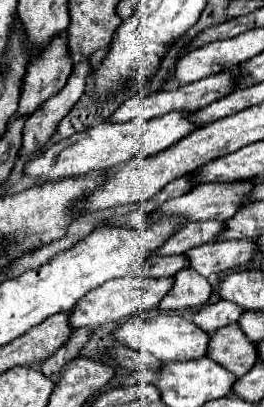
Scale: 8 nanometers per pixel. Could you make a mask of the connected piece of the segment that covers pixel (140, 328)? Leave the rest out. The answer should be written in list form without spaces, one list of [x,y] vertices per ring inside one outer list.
[[[159,315],[159,317],[147,319],[147,321],[141,321],[141,317],[131,317],[127,323],[117,327],[115,339],[121,341],[129,349],[135,349],[139,353],[149,351],[155,357],[159,357],[163,363],[171,363],[171,361],[205,357],[207,343],[211,337],[209,337],[209,333],[203,333],[193,321],[189,321],[181,315]]]

